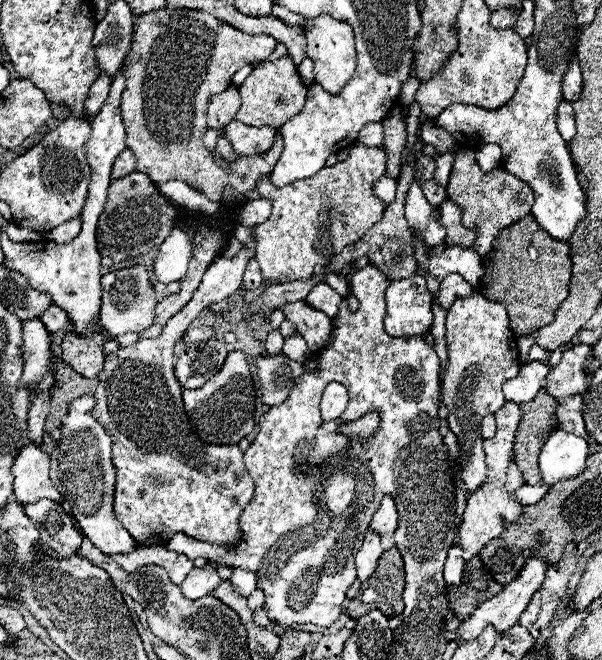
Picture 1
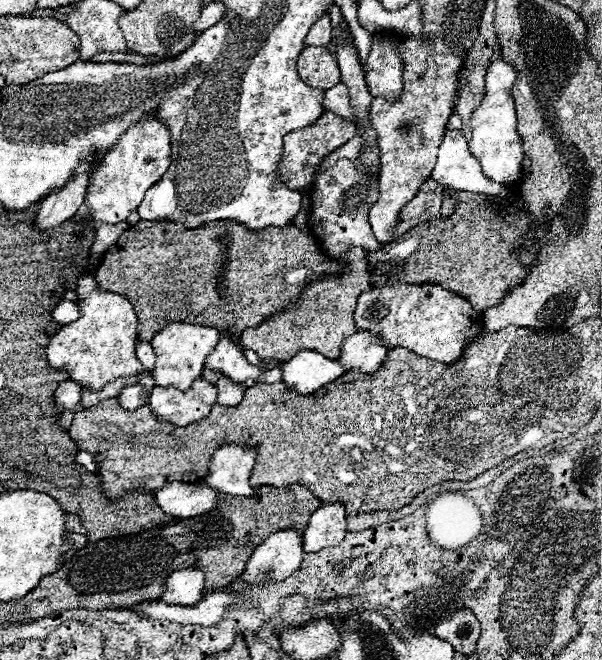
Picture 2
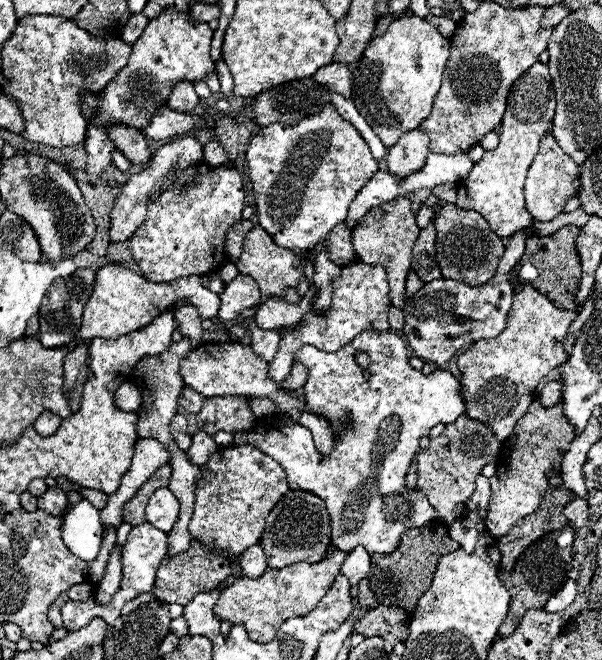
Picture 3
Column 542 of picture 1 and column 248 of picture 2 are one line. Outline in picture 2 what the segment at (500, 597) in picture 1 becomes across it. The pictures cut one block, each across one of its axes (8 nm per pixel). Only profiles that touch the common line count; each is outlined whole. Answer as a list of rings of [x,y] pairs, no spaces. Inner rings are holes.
[[[294,528],[280,530],[268,536],[254,550],[242,578],[248,582],[260,582],[264,572],[270,572],[272,580],[284,580],[300,568],[302,556],[304,556],[302,534],[296,532]]]

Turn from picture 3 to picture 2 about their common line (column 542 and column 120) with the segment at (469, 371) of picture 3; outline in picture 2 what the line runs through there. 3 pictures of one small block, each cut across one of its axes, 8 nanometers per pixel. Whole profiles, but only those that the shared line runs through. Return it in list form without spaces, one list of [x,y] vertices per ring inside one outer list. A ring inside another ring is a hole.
[[[86,276],[78,280],[76,292],[80,294],[80,310],[82,316],[66,324],[56,336],[52,336],[46,356],[52,368],[66,368],[68,376],[80,382],[84,388],[102,388],[104,384],[124,378],[124,376],[142,376],[142,364],[136,360],[134,344],[138,340],[136,332],[136,314],[132,304],[112,292],[102,292],[94,280],[94,276]]]

